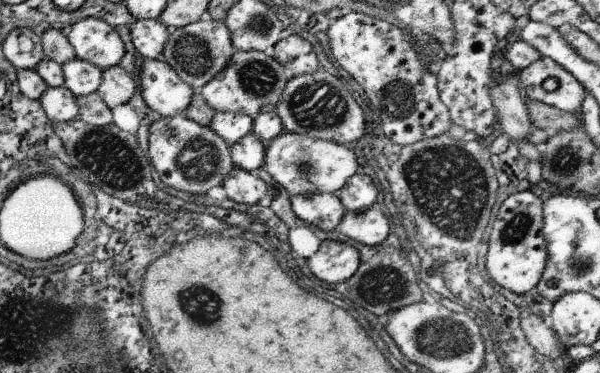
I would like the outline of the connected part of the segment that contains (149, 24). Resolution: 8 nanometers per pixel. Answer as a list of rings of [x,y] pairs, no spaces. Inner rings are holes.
[[[141,19],[130,24],[132,43],[142,57],[161,59],[161,53],[169,40],[170,28],[159,19]]]

